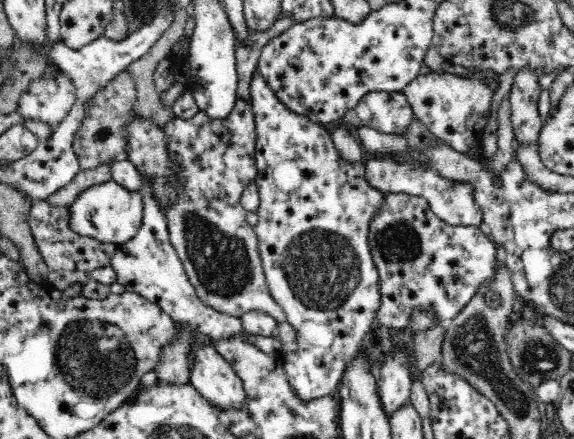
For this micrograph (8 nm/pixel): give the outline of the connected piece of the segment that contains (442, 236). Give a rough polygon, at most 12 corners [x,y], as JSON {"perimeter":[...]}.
{"perimeter":[[383,196],[375,320],[452,320],[494,274],[483,229]]}

